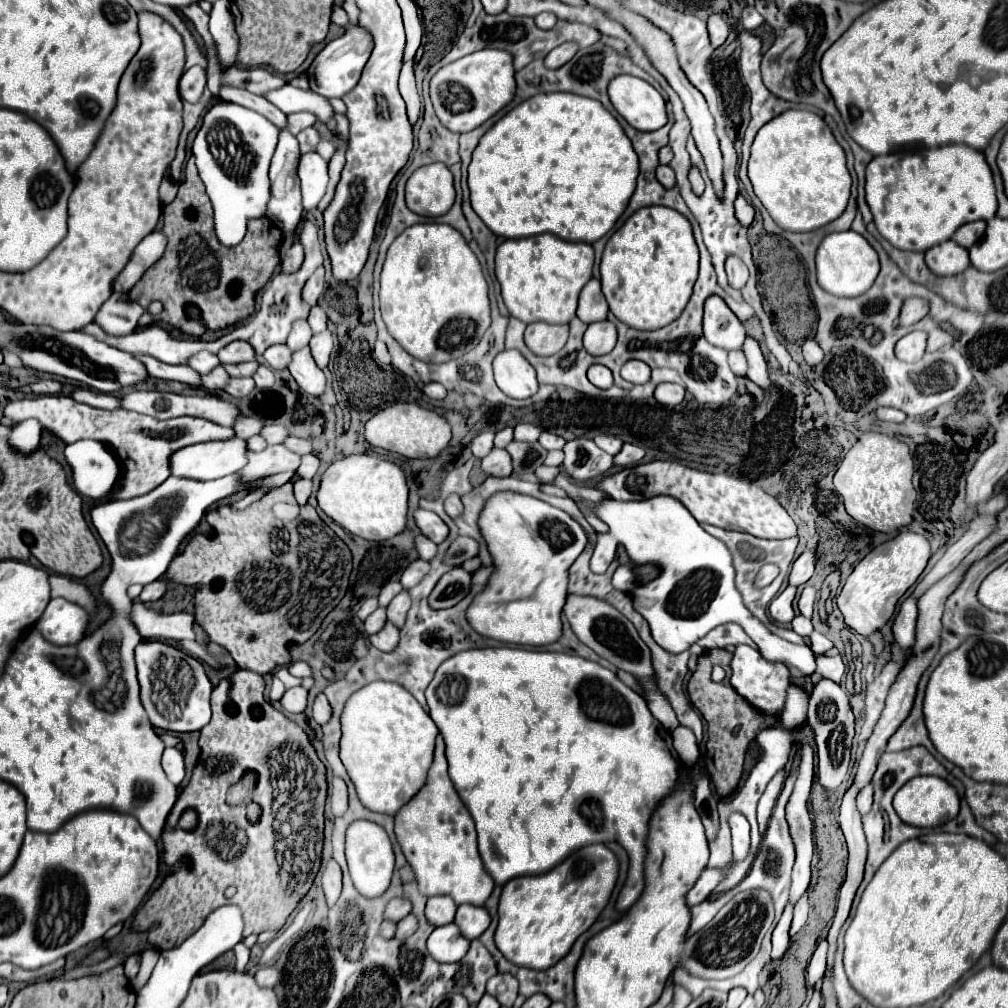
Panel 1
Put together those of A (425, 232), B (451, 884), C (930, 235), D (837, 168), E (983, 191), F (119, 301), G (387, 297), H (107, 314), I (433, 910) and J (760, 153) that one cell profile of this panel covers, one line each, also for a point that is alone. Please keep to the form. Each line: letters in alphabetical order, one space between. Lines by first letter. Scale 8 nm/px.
A G
B
C E
D J
F H
I

